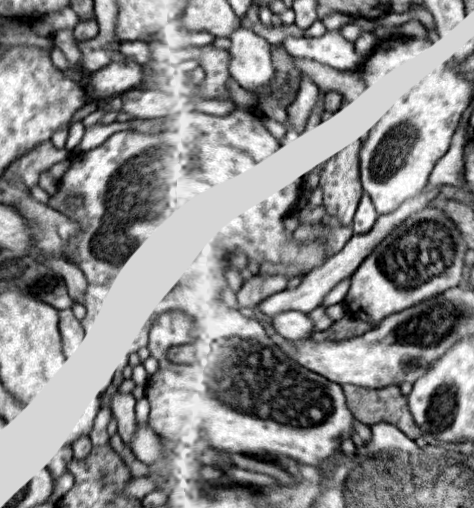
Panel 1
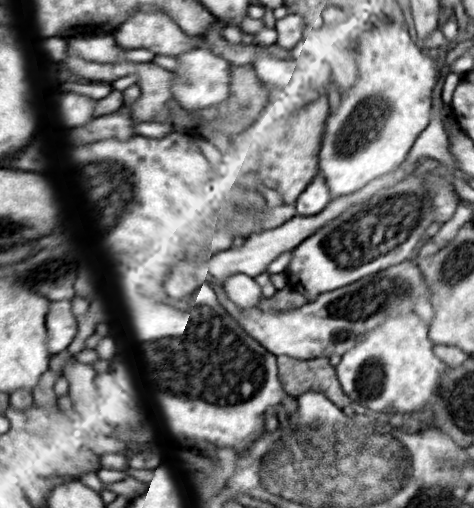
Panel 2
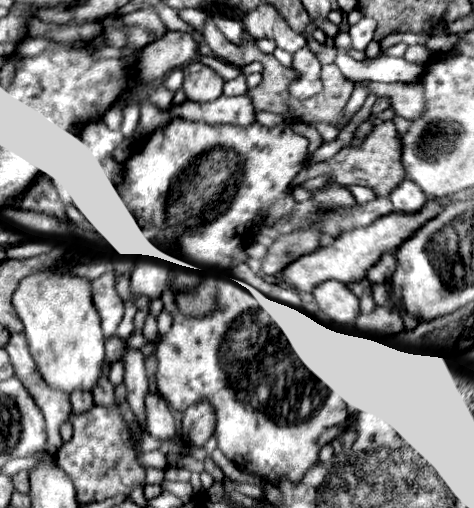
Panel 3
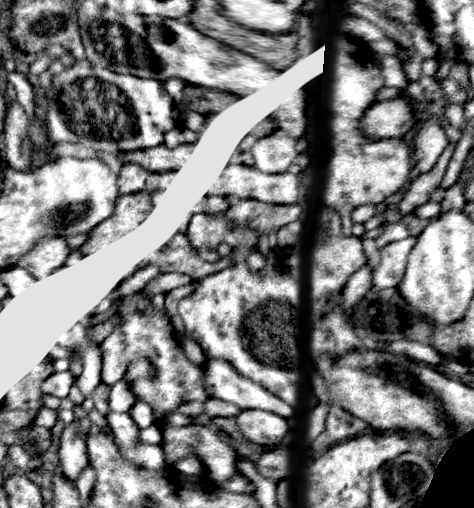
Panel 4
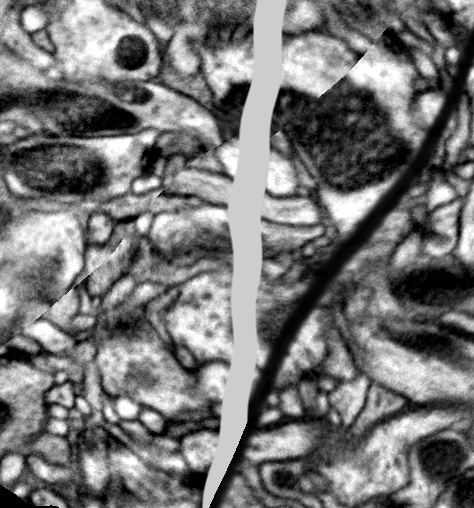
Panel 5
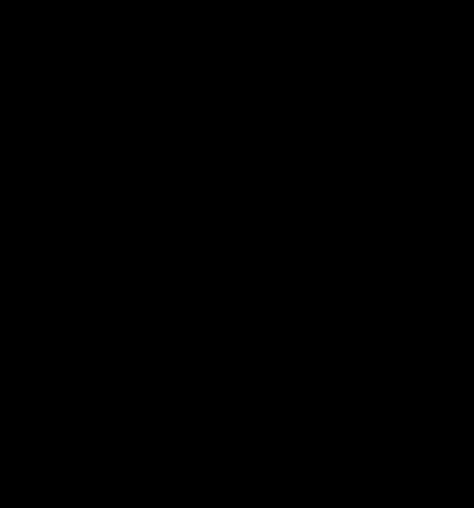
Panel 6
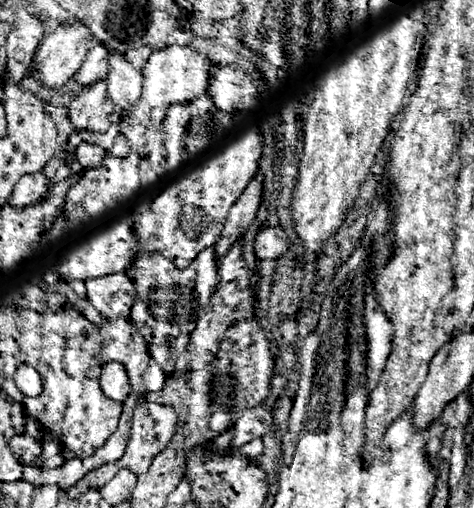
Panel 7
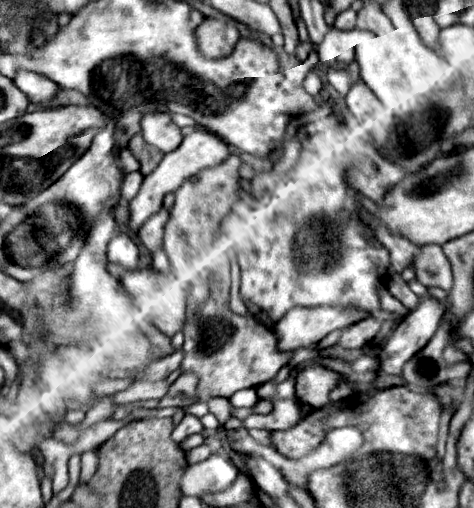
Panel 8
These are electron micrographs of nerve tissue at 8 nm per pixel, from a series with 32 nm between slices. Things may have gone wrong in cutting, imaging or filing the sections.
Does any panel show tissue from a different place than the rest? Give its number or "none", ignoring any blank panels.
7

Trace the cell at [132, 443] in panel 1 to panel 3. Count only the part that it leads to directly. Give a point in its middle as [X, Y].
[159, 422]

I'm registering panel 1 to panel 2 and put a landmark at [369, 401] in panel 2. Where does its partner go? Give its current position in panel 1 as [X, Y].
[439, 432]

